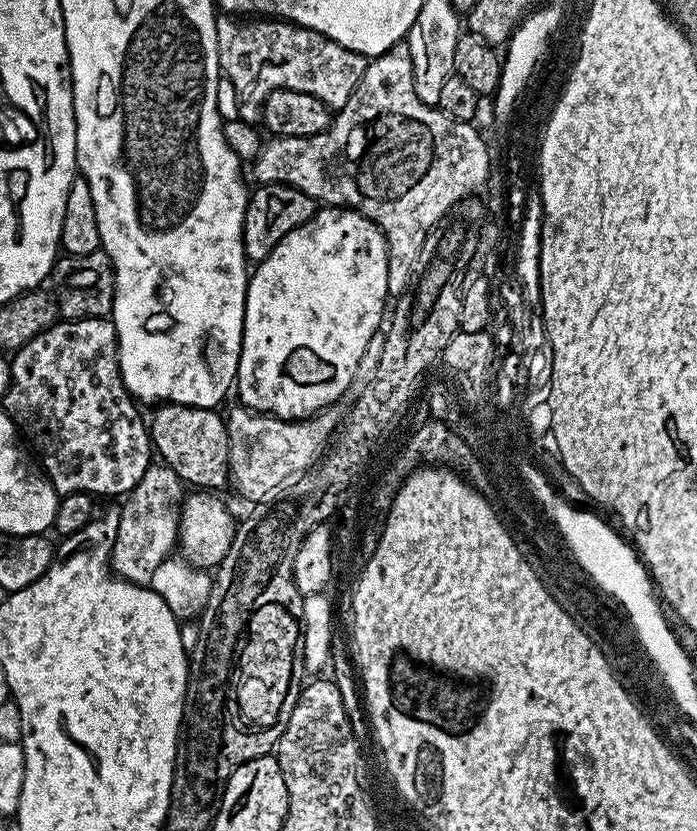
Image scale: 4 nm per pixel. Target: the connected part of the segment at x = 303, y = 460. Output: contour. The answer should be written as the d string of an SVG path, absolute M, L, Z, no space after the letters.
M235 406L225 417L229 436L229 479L248 502L269 499L288 483L299 479L319 459L336 425L342 419L339 407L317 412L305 420L288 421L254 413L243 406Z

